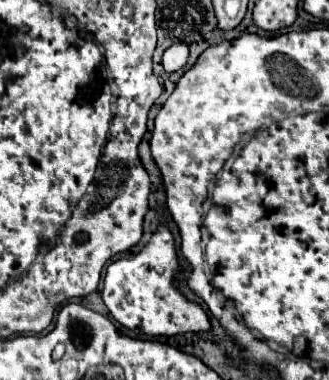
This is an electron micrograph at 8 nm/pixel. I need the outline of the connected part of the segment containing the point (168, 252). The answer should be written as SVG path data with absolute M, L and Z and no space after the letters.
M157 226L151 240L141 252L131 258L119 258L109 264L103 280L101 298L111 316L129 330L141 330L147 336L177 336L187 332L209 332L211 322L205 310L187 300L177 288L177 274L181 272L175 238L167 226Z

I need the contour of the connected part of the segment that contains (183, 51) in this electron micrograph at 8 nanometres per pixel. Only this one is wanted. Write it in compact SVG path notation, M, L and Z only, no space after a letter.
M173 44L163 54L163 68L167 72L177 72L187 64L189 58L189 44Z

